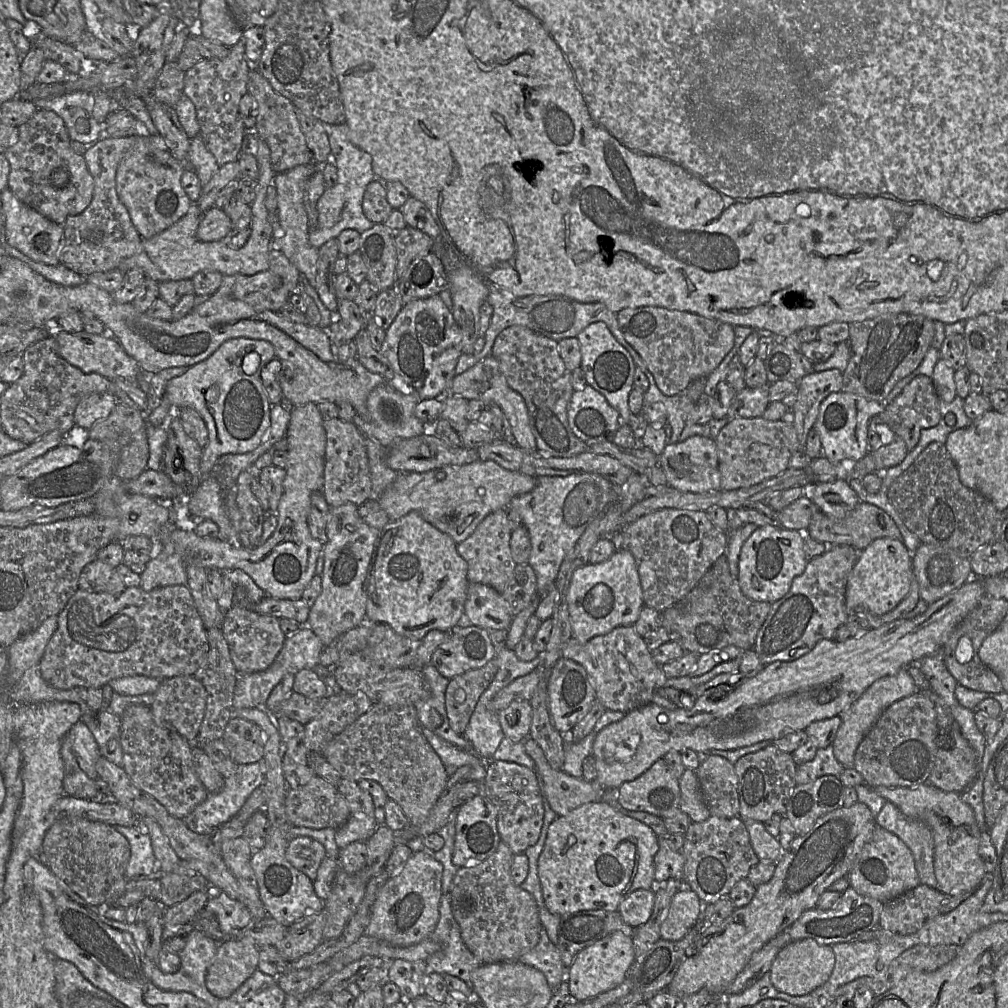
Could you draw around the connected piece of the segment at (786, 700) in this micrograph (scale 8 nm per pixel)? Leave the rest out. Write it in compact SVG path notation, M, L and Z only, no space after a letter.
M973 575L961 587L955 589L943 598L928 605L927 610L921 615L918 615L911 619L901 618L895 620L893 622L884 624L879 628L869 629L867 632L859 636L851 636L843 642L836 642L833 639L821 640L814 646L813 649L795 660L776 661L771 664L765 665L764 669L760 671L755 677L749 679L743 678L736 688L732 688L731 690L725 692L727 693L727 695L725 697L720 697L720 699L713 699L713 696L700 696L696 699L695 704L691 709L677 707L674 710L670 710L650 702L644 706L641 706L626 713L622 720L607 725L605 728L597 733L594 739L592 745L592 755L596 761L597 776L596 779L591 781L591 783L594 789L597 790L597 797L601 799L606 790L616 790L624 782L636 779L646 770L648 770L658 759L663 759L664 755L671 750L676 750L680 752L685 749L692 749L696 752L700 752L712 749L732 750L742 748L746 746L751 746L760 741L778 739L783 734L789 731L805 731L805 729L815 721L819 721L825 718L831 718L836 715L841 715L841 713L848 707L850 707L852 703L855 702L876 680L885 676L895 675L900 669L908 667L913 661L922 660L924 657L935 653L940 648L943 649L944 645L949 640L958 624L978 605L985 594L986 592L982 583L982 578Z

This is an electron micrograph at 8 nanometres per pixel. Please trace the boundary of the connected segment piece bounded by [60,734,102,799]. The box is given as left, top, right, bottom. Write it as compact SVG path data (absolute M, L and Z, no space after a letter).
M67 734L62 741L60 753L64 763L63 789L65 795L81 799L99 798L102 795L101 784L90 779L80 768L72 751L71 739Z

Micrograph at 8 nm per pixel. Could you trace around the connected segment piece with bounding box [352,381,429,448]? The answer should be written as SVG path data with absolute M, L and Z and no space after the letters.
M390 382L377 386L367 398L368 418L355 415L354 423L365 435L370 435L385 448L395 443L425 434L429 429L415 415L417 404L421 401L418 393L404 395L396 390Z

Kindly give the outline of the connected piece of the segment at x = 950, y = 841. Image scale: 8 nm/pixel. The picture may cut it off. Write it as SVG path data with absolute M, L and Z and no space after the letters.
M926 783L915 787L873 788L886 801L893 803L906 817L921 821L928 826L934 839L934 873L937 890L945 894L973 892L989 871L979 855L981 829L976 823L972 808L959 792L945 792Z

